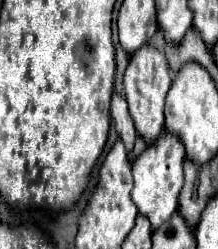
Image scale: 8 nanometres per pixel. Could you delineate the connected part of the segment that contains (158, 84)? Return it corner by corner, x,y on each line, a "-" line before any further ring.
149,44
139,48
131,56
129,66
125,70
125,98
129,102
129,112
133,116
135,130
137,130
137,134
141,134
141,138
147,144
151,144
165,128
163,104
165,104
165,94
167,94
169,86
171,86
171,76
169,76
169,66
167,66
165,54
155,50

